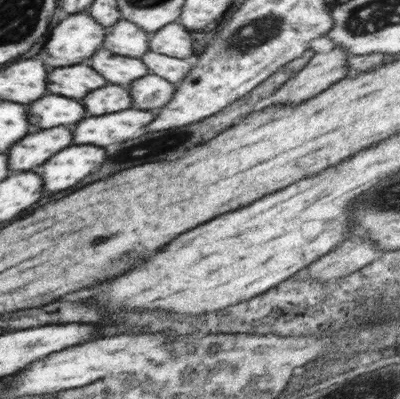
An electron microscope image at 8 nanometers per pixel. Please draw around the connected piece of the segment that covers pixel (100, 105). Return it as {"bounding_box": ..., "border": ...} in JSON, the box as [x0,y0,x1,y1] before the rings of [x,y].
{"bounding_box":[83,85,131,115],"border":[[[107,85],[107,87],[95,91],[95,95],[87,95],[87,99],[83,99],[83,103],[87,103],[87,111],[91,111],[91,115],[107,115],[107,113],[117,113],[117,111],[129,109],[131,95],[123,87]]]}

